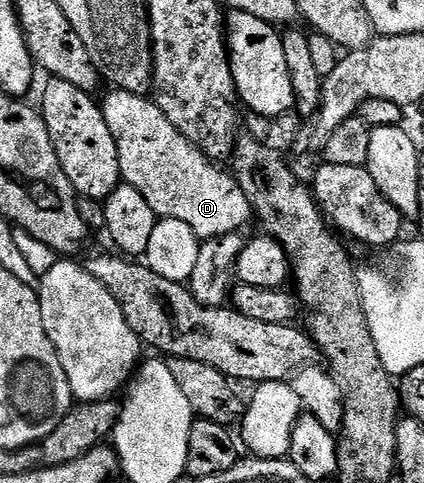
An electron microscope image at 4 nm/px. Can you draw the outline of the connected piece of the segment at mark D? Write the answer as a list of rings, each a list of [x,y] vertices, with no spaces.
[[[119,90],[109,91],[109,96],[102,100],[102,107],[104,110],[104,117],[106,118],[106,126],[110,126],[110,134],[114,134],[114,142],[118,146],[118,162],[120,163],[120,179],[123,183],[134,186],[144,198],[146,202],[150,202],[150,210],[154,210],[157,217],[168,217],[170,219],[178,219],[181,222],[186,222],[194,230],[201,241],[209,240],[210,238],[218,238],[219,236],[225,236],[231,232],[240,232],[244,230],[244,227],[248,223],[253,223],[254,213],[252,210],[252,203],[246,198],[246,194],[242,190],[242,186],[236,181],[235,176],[232,175],[231,171],[225,170],[224,172],[219,163],[209,160],[206,154],[202,154],[202,150],[198,150],[185,138],[177,128],[172,125],[170,118],[166,118],[166,114],[162,114],[162,110],[156,104],[155,99],[149,98],[148,96],[135,96],[129,92],[122,92]]]

